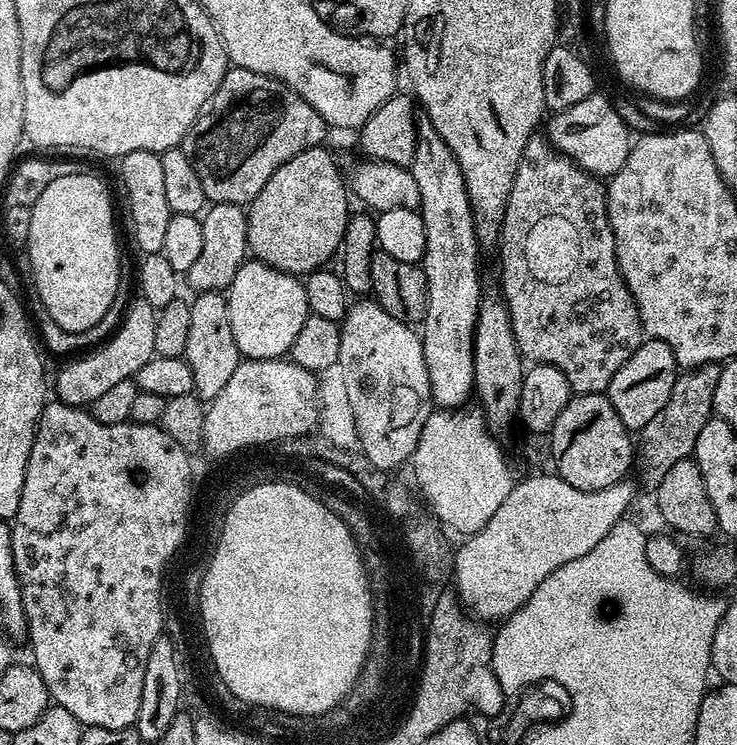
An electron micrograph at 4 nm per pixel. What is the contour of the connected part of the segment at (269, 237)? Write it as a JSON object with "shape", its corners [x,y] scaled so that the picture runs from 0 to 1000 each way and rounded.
{"shape":[[[444,197],[417,199],[410,201],[393,217],[377,223],[372,234],[366,234],[366,244],[350,255],[350,260],[335,275],[336,286],[336,337],[346,348],[380,365],[393,370],[411,372],[430,360],[441,358],[450,342],[457,342],[459,334],[465,329],[475,278],[475,258],[469,251],[469,242],[461,238],[456,227],[456,215],[444,204]]]}

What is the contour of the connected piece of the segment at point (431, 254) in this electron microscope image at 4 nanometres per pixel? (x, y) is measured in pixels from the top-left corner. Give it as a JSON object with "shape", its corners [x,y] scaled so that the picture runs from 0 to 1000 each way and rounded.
{"shape":[[[578,158],[564,162],[564,200],[556,227],[563,244],[567,244],[567,258],[571,260],[567,283],[578,309],[578,336],[573,358],[581,374],[581,413],[575,417],[573,431],[573,455],[581,511],[586,525],[583,537],[593,549],[612,550],[628,544],[634,538],[630,536],[635,530],[639,533],[643,526],[640,466],[643,464],[643,443],[654,407],[651,360],[646,356],[649,323],[640,297],[640,278],[632,260],[632,244],[627,239],[621,212],[616,212],[611,196],[605,196],[600,180],[594,180],[594,174],[589,174],[589,169]]]}

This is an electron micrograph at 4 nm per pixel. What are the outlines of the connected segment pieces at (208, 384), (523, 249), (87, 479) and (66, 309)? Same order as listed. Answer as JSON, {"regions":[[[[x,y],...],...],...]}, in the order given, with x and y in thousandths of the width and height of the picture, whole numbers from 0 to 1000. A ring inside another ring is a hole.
{"regions":[[[[269,392],[259,399],[258,448],[252,452],[248,483],[258,491],[261,519],[273,538],[288,538],[312,513],[318,497],[327,486],[327,475],[318,459],[318,443],[312,443],[309,400],[304,392]]],[[[729,180],[714,191],[714,201],[708,207],[708,217],[703,217],[703,228],[697,234],[697,250],[692,250],[692,266],[687,271],[684,283],[684,297],[678,305],[678,319],[676,334],[678,333],[678,381],[684,385],[681,401],[689,411],[689,420],[695,428],[695,442],[700,462],[706,467],[706,475],[712,485],[730,489],[745,489],[763,502],[768,502],[768,513],[777,523],[777,528],[791,529],[795,526],[824,528],[828,513],[833,502],[866,470],[866,464],[872,462],[877,455],[877,447],[868,423],[866,411],[849,384],[849,379],[841,370],[841,358],[836,350],[836,332],[833,330],[833,314],[825,297],[825,259],[822,247],[813,236],[803,235],[787,226],[772,209],[764,209],[760,203],[750,196],[748,188],[737,181]]],[[[80,540],[61,541],[49,565],[49,581],[41,604],[41,615],[33,632],[30,668],[24,674],[24,685],[15,699],[16,748],[19,765],[27,783],[27,796],[33,809],[35,834],[35,855],[43,863],[46,895],[62,915],[65,933],[80,949],[95,953],[100,964],[111,974],[122,977],[178,977],[183,973],[185,960],[193,942],[193,921],[198,905],[198,883],[204,883],[204,867],[220,851],[216,847],[217,819],[213,816],[213,781],[217,760],[224,748],[239,733],[248,714],[248,703],[256,698],[258,656],[254,639],[263,630],[256,608],[251,607],[236,588],[229,589],[212,580],[205,569],[140,569],[129,564],[113,546],[84,542]]],[[[88,236],[76,242],[54,274],[49,274],[49,290],[43,290],[43,354],[49,354],[46,392],[61,407],[79,438],[90,444],[119,444],[138,430],[159,393],[163,356],[163,328],[157,323],[157,295],[152,291],[152,263],[145,246],[119,242],[119,236]]]]}

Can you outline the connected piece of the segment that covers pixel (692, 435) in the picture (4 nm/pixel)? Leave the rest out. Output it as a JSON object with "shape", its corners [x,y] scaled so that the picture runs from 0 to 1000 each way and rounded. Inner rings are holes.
{"shape":[[[967,486],[924,498],[915,513],[915,523],[909,523],[904,545],[898,545],[898,550],[893,550],[893,556],[887,556],[887,561],[882,561],[879,570],[871,576],[870,585],[874,587],[866,591],[866,623],[874,627],[874,650],[879,658],[889,656],[898,642],[904,642],[904,631],[909,631],[915,620],[935,616],[943,608],[953,572],[958,572],[958,566],[969,558],[966,530],[969,518],[974,518],[977,497],[978,490]]]}

